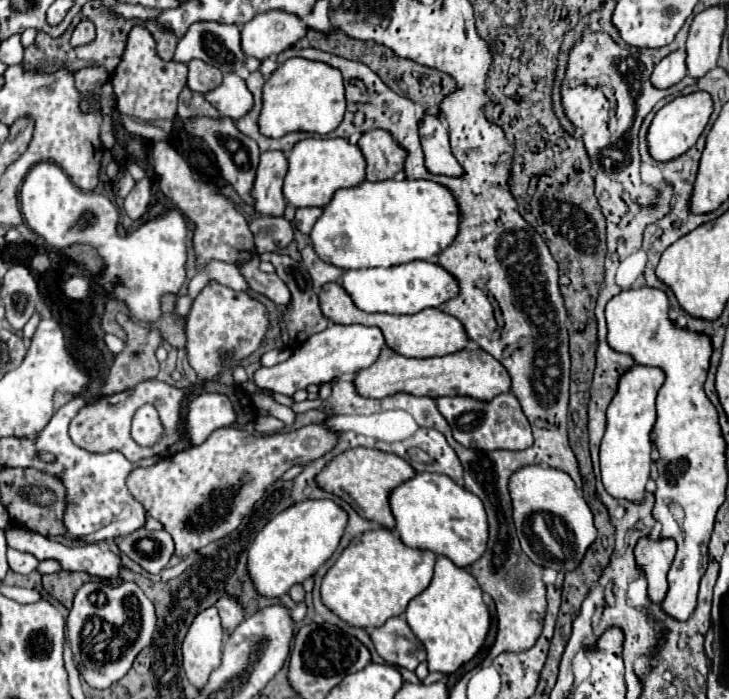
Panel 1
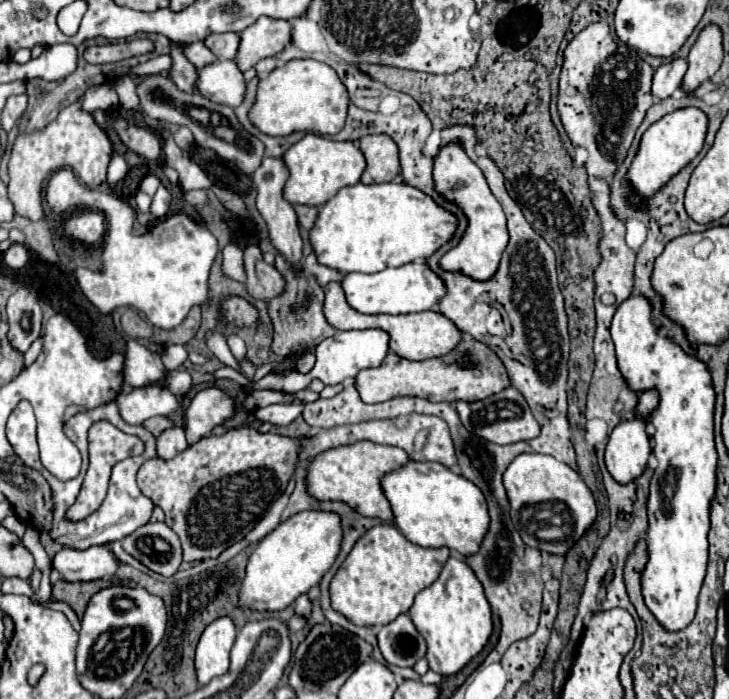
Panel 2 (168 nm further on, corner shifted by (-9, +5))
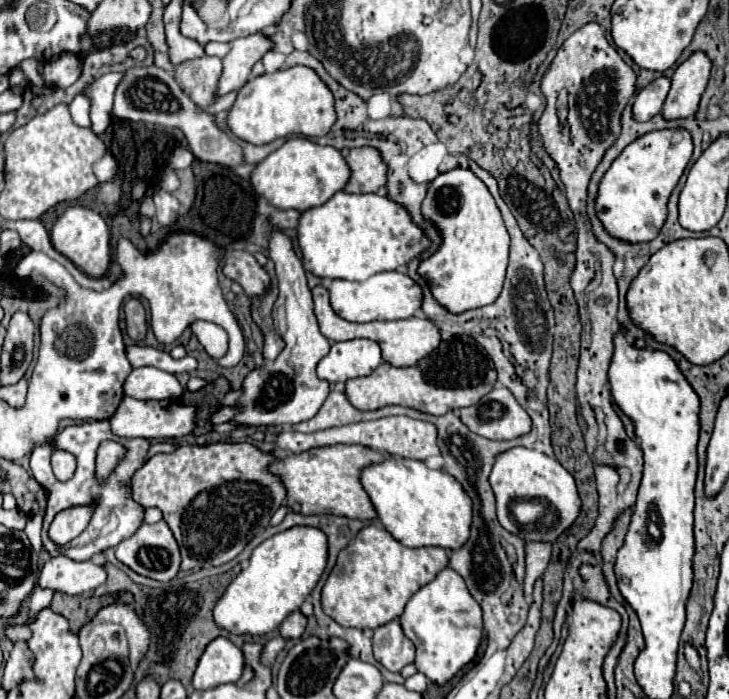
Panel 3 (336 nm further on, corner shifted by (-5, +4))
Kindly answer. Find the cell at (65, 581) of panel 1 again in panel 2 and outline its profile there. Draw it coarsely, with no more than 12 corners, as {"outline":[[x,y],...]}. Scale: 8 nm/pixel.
{"outline":[[108,579],[90,583],[58,581],[52,587],[56,601],[74,609],[82,619],[94,593],[108,587]]}

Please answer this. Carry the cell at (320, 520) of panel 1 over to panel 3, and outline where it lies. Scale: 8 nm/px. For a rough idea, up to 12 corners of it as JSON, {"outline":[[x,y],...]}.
{"outline":[[292,526],[254,548],[216,624],[262,636],[318,584],[328,538]]}

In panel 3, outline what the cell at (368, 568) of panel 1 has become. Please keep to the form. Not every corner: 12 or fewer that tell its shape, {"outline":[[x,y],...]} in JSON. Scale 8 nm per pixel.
{"outline":[[372,523],[338,554],[322,608],[376,630],[446,566]]}

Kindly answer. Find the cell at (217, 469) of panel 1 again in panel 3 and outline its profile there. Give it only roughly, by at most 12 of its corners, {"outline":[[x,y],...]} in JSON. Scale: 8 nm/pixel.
{"outline":[[250,442],[154,454],[132,496],[182,570],[222,566],[286,500]]}

